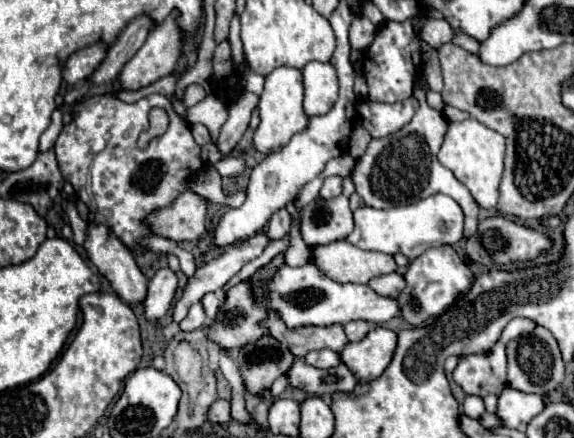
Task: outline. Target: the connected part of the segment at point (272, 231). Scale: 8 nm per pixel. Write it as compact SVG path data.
M281 208L271 216L267 226L267 236L271 240L279 240L289 232L289 228L291 228L291 214L285 208Z

